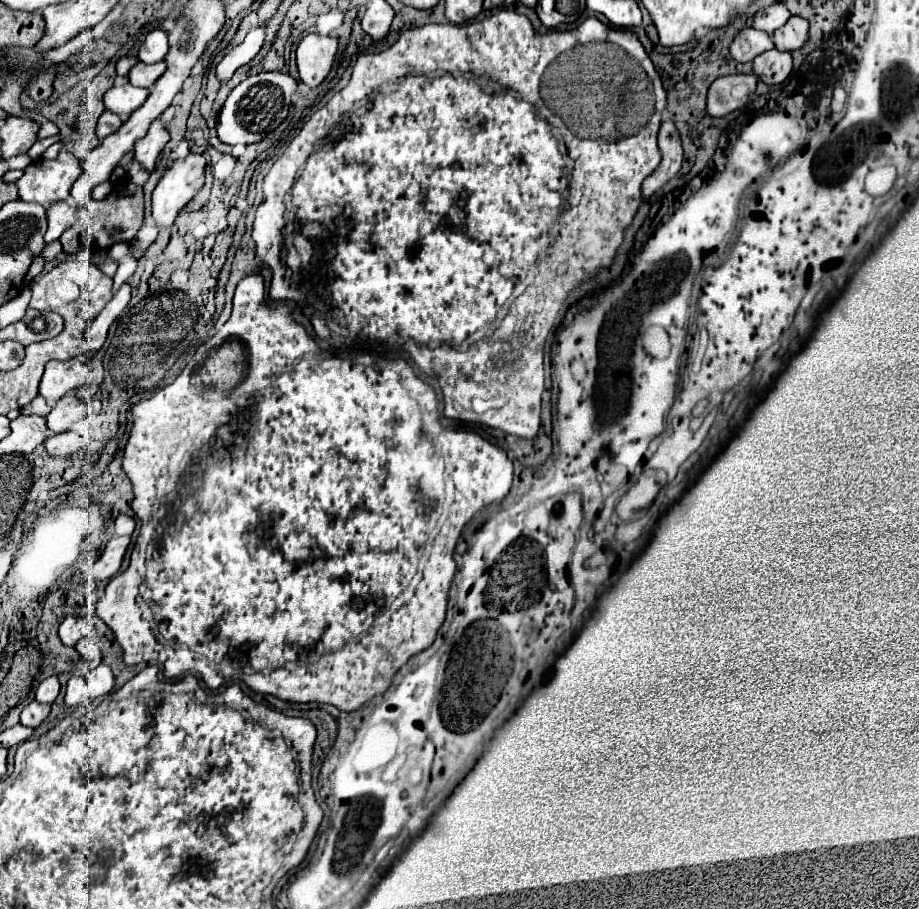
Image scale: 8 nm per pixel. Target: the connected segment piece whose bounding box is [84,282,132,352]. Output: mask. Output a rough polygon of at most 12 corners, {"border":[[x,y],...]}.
{"border":[[122,284],[90,322],[84,338],[98,352],[112,322],[128,306],[130,284]]}

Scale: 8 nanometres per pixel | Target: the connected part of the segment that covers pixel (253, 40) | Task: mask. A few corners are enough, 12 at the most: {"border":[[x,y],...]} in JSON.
{"border":[[264,26],[252,28],[218,62],[216,78],[228,82],[240,66],[258,54]]}

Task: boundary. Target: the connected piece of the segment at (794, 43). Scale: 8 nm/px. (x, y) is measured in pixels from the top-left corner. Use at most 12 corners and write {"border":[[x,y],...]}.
{"border":[[792,16],[774,32],[782,52],[798,50],[808,40],[808,20]]}

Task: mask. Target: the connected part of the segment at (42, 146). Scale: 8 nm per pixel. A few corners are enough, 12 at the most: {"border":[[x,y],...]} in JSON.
{"border":[[58,136],[36,140],[34,146],[28,150],[32,160],[42,158],[48,146],[58,142]]}

